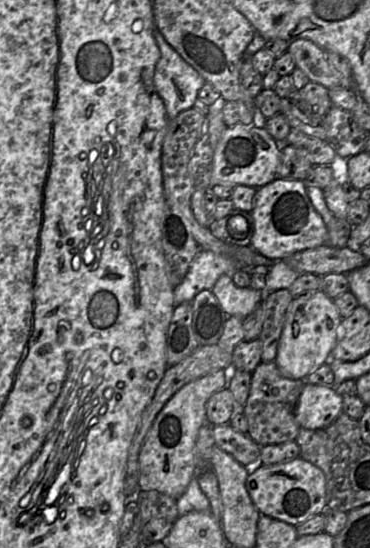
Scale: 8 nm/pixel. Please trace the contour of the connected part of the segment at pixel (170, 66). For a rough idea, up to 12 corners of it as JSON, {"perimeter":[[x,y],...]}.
{"perimeter":[[158,30],[154,86],[168,119],[193,108],[206,81]]}

